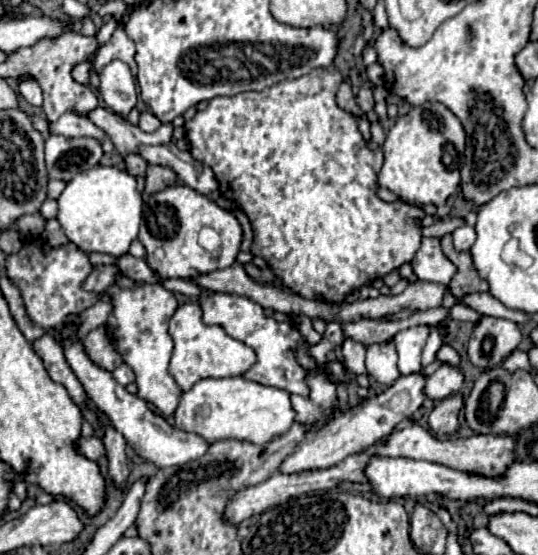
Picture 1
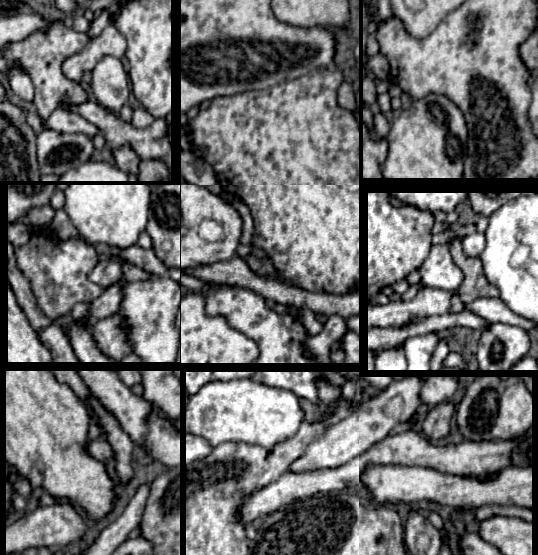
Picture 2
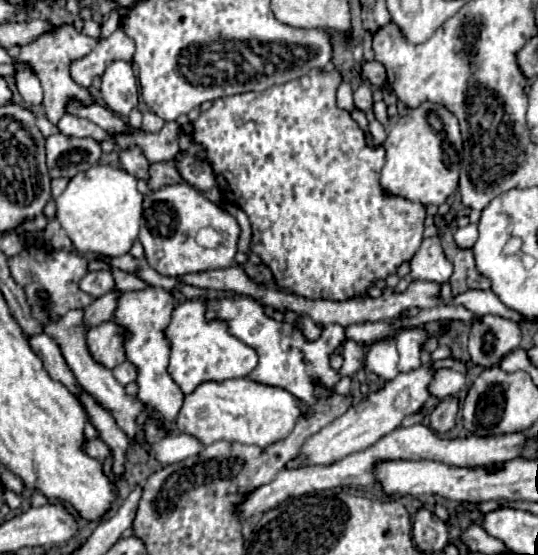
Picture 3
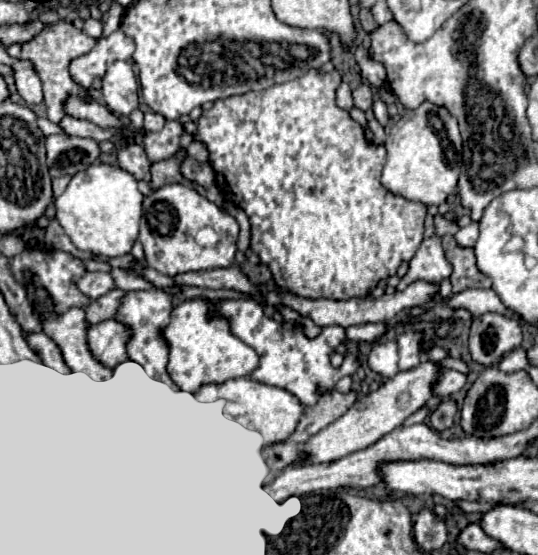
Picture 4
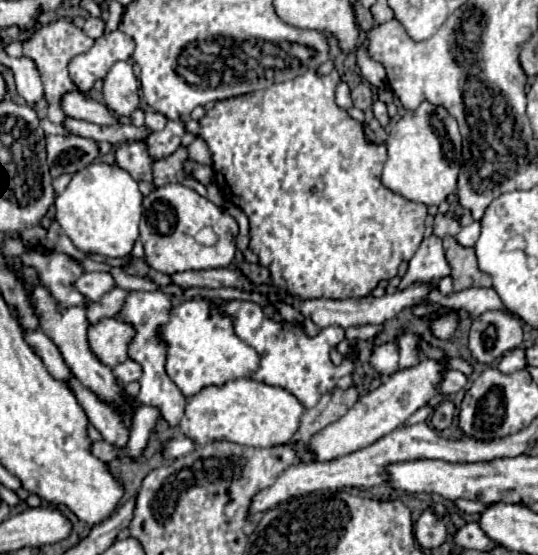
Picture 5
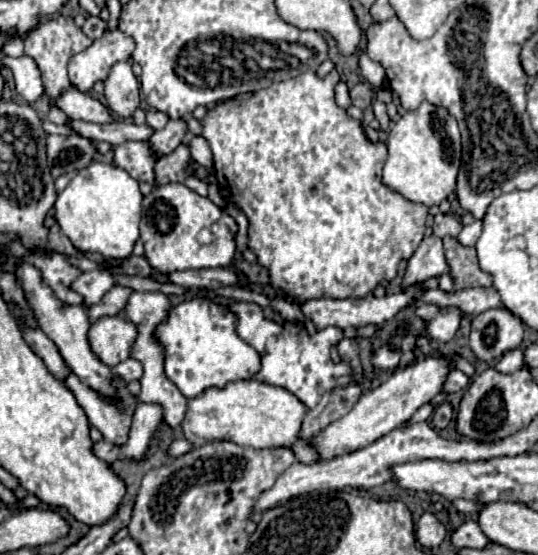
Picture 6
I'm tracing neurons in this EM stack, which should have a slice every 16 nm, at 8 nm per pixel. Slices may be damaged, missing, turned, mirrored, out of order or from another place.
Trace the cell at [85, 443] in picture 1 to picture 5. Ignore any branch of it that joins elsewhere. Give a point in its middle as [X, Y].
[101, 450]

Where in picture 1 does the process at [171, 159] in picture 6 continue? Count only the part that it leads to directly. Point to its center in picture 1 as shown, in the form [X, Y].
[158, 178]

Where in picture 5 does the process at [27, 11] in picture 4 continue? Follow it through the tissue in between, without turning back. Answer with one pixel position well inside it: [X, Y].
[1, 14]

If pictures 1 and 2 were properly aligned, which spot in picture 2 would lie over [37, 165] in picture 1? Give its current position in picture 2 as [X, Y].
[28, 161]

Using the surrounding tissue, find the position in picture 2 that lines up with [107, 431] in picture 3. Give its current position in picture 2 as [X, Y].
[113, 432]

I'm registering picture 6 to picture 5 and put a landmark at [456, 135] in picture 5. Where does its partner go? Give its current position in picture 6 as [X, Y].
[456, 135]

